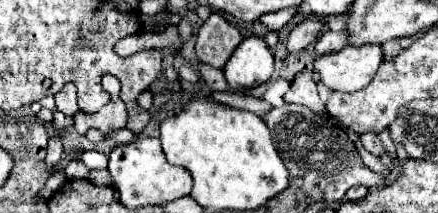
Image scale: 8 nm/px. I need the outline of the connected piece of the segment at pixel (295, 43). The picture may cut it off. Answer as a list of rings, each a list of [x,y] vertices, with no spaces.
[[[317,18],[311,20],[303,20],[301,24],[297,24],[291,34],[289,34],[289,42],[287,42],[287,52],[289,54],[297,54],[301,50],[305,50],[311,42],[317,40],[319,32],[321,32],[323,22]]]

